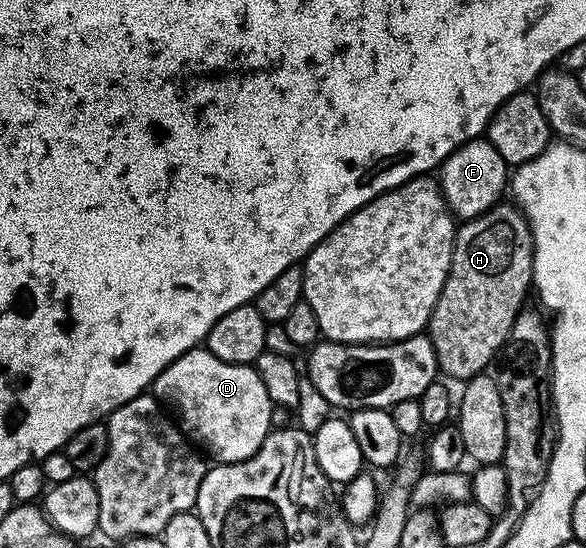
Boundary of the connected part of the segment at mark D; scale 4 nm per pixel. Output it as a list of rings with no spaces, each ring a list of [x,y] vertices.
[[[202,345],[169,363],[154,378],[152,391],[163,404],[171,403],[178,410],[176,419],[183,432],[210,450],[218,463],[239,463],[252,457],[272,430],[270,418],[276,408],[257,370],[245,363],[220,361]]]

